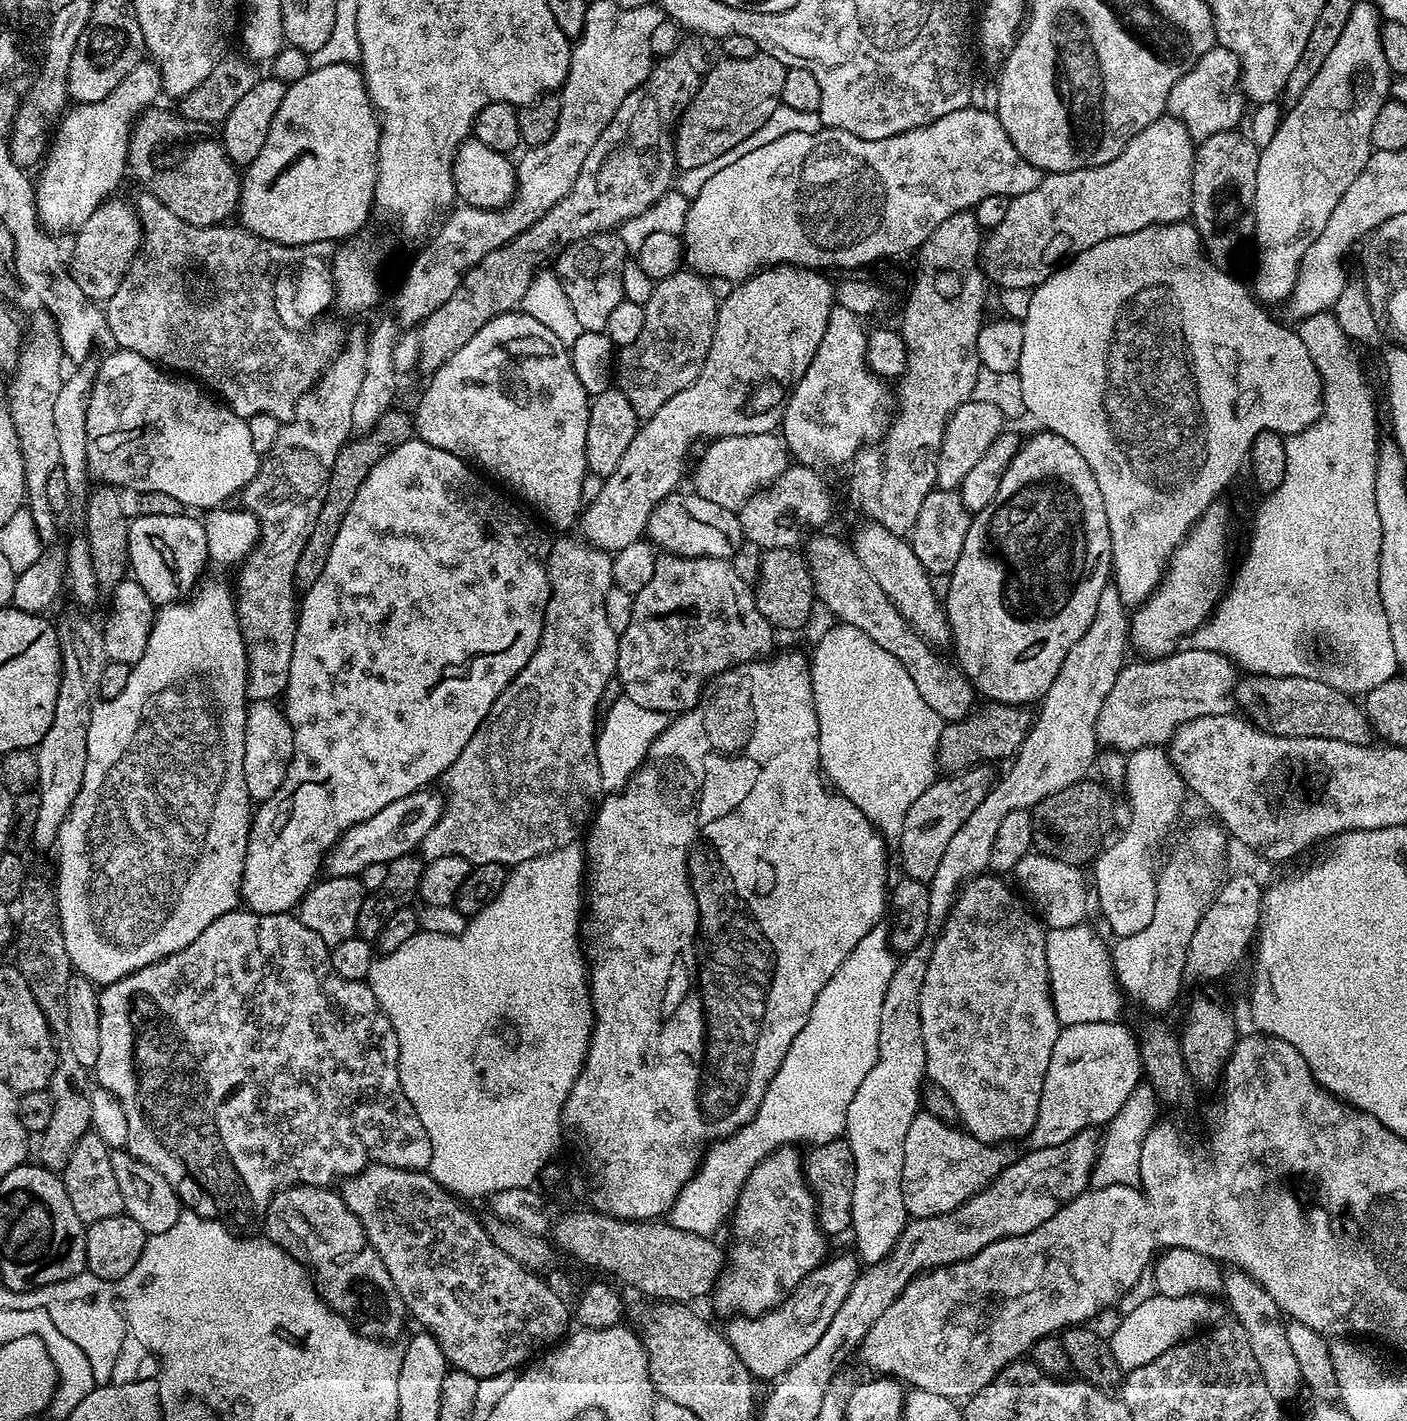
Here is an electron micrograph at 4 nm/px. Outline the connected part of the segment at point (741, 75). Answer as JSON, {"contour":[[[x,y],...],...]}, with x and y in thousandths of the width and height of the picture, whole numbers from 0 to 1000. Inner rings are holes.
{"contour":[[[542,36],[533,41],[512,41],[504,51],[502,49],[500,51],[498,62],[488,76],[485,77],[479,91],[481,119],[486,120],[487,118],[492,121],[502,115],[508,116],[518,109],[517,107],[520,104],[525,105],[528,99],[534,96],[535,98],[539,94],[542,86],[550,80],[554,72],[559,51],[560,49],[553,44],[553,41]]]}

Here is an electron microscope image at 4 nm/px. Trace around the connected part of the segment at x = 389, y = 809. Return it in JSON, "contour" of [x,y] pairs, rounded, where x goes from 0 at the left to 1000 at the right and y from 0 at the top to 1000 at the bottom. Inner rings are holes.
{"contour":[[[299,556],[277,567],[271,567],[269,573],[249,581],[242,588],[242,592],[237,595],[230,604],[230,611],[234,617],[254,616],[264,608],[276,608],[280,604],[292,602],[299,596],[316,571],[316,561],[312,557]]]}

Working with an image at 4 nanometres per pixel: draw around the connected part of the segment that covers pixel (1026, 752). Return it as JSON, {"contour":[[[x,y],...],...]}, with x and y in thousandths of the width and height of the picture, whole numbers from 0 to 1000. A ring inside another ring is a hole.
{"contour":[[[792,412],[785,413],[780,420],[780,429],[778,429],[778,438],[760,455],[752,477],[746,480],[742,492],[738,493],[738,499],[728,521],[723,528],[716,544],[704,552],[701,562],[684,578],[681,587],[675,590],[672,599],[670,601],[667,613],[664,618],[659,620],[661,629],[661,648],[670,649],[674,647],[674,641],[682,626],[695,616],[703,613],[704,597],[706,595],[706,587],[715,573],[721,570],[736,569],[745,559],[752,559],[758,554],[770,550],[777,543],[780,531],[779,520],[779,506],[780,500],[786,488],[792,483],[796,471],[800,467],[799,458],[803,456],[803,431],[797,424]]]}

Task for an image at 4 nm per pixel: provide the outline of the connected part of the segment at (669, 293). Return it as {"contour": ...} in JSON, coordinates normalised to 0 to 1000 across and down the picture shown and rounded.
{"contour":[[[481,190],[475,195],[467,196],[463,201],[462,210],[458,215],[459,227],[456,227],[456,233],[451,241],[443,243],[436,253],[436,270],[445,280],[448,280],[448,286],[451,286],[453,293],[464,293],[473,283],[476,283],[482,274],[488,274],[493,266],[499,260],[502,255],[502,249],[505,246],[505,241],[507,238],[510,208],[506,206],[502,196],[498,192],[491,190]]]}

